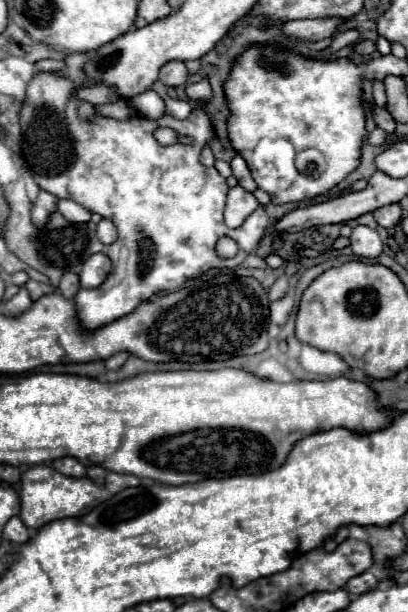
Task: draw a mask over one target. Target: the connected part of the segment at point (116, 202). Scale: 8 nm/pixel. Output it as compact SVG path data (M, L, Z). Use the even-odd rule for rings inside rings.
M41 71L27 85L27 93L19 111L19 123L23 135L23 157L33 173L35 183L59 199L71 199L83 205L89 213L97 213L103 219L113 221L119 229L119 239L105 251L113 263L109 277L97 289L81 289L75 295L79 321L87 331L99 329L119 317L129 315L139 303L151 299L155 293L179 289L187 279L193 279L199 273L215 267L237 267L251 251L257 249L261 237L265 235L265 229L269 227L269 215L263 207L257 207L241 227L229 229L225 225L223 211L229 187L213 167L205 167L199 161L201 149L215 135L209 115L201 111L201 107L183 121L171 115L161 115L159 119L149 119L143 115L135 115L131 119L111 119L99 115L97 111L91 121L83 121L77 115L79 105L81 101L75 97L73 81L65 73ZM157 127L171 127L181 135L191 137L193 143L161 147L153 137L153 131ZM223 235L229 235L239 245L239 253L233 259L219 259L215 253L215 243Z

